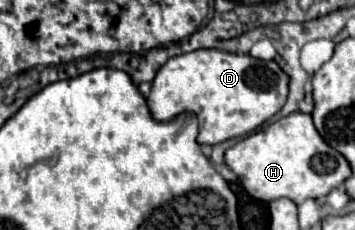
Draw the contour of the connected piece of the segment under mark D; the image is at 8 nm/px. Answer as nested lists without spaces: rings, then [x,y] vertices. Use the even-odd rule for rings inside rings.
[[[193,50],[173,56],[159,68],[147,102],[153,118],[161,122],[167,122],[181,112],[197,114],[203,128],[203,134],[199,134],[197,140],[199,144],[213,146],[257,130],[283,108],[287,94],[289,76],[275,60],[265,62],[247,54],[223,50]]]

